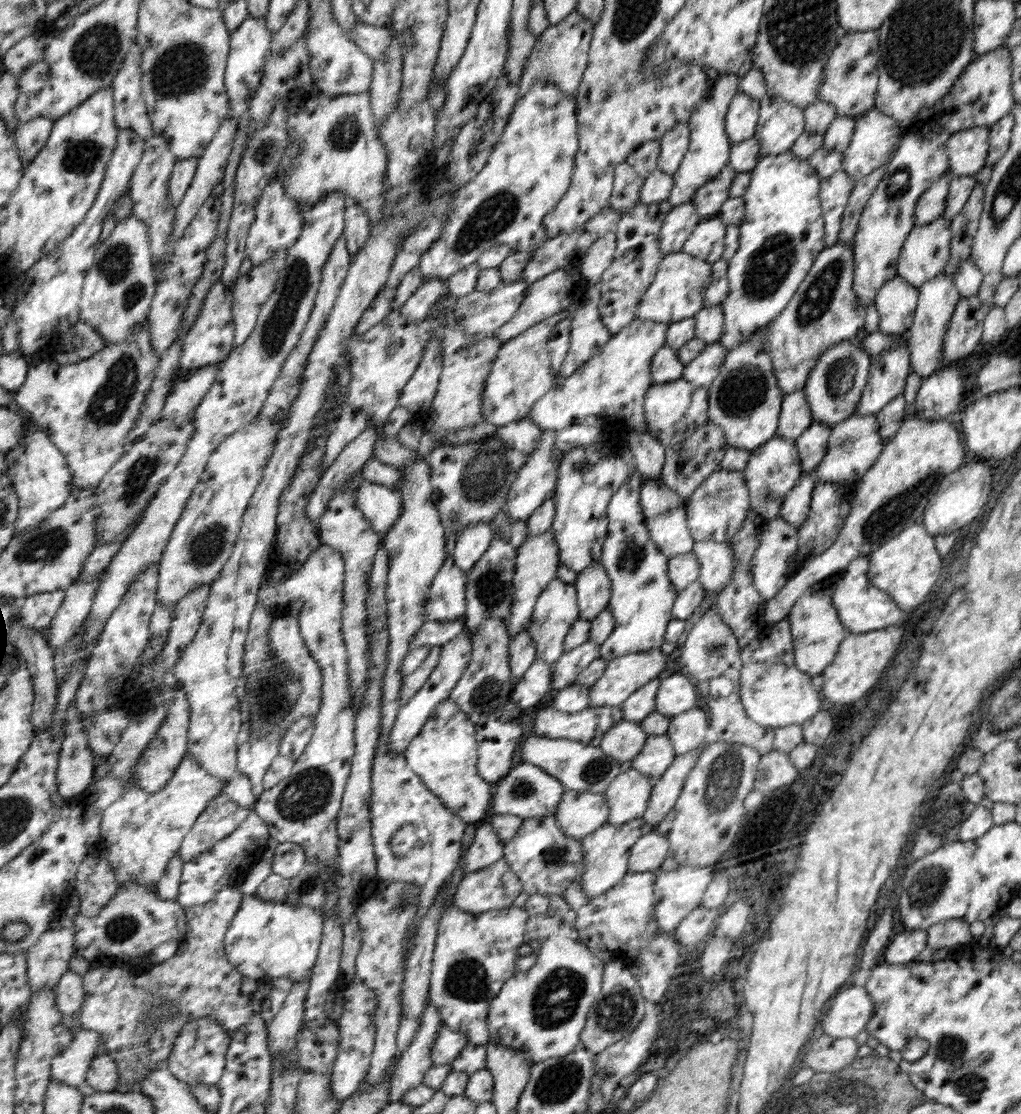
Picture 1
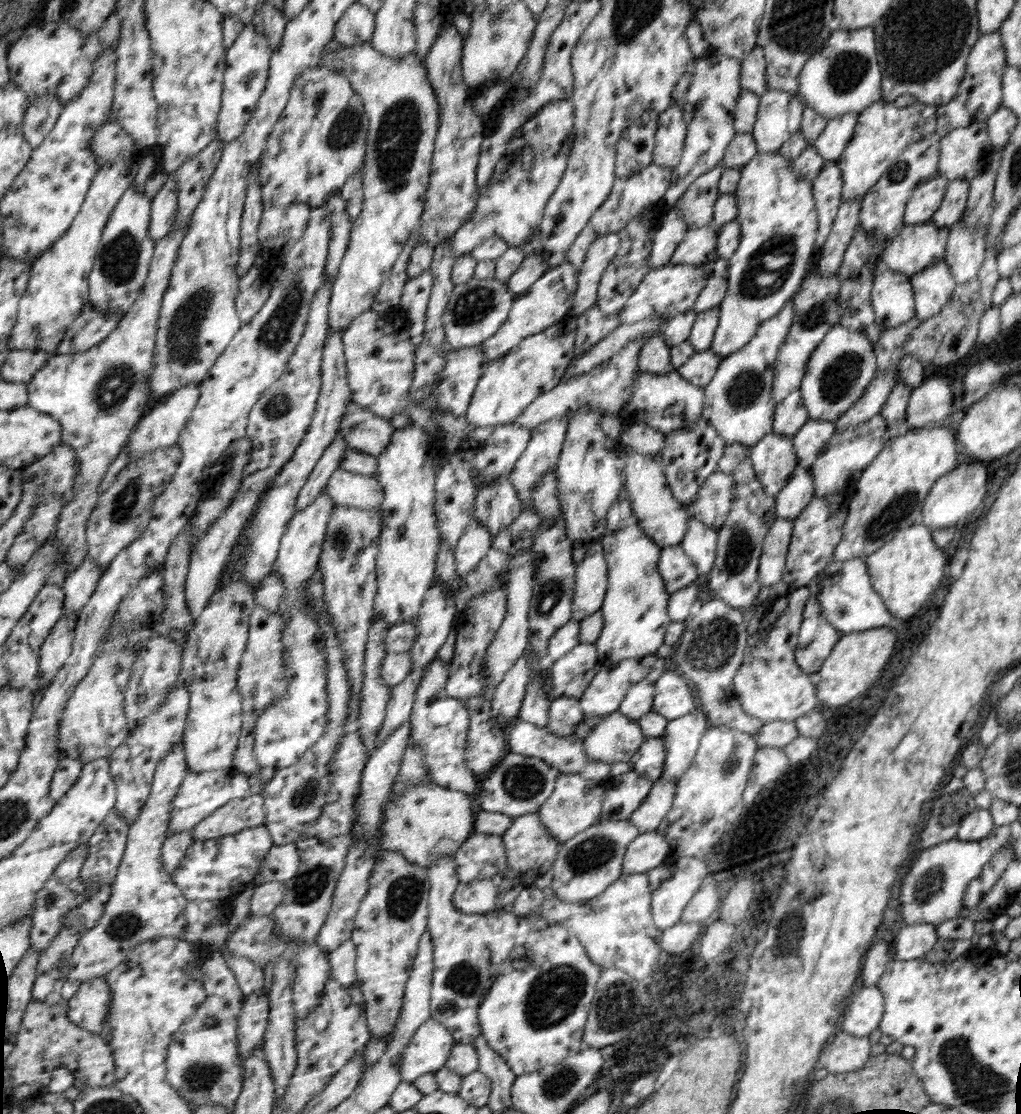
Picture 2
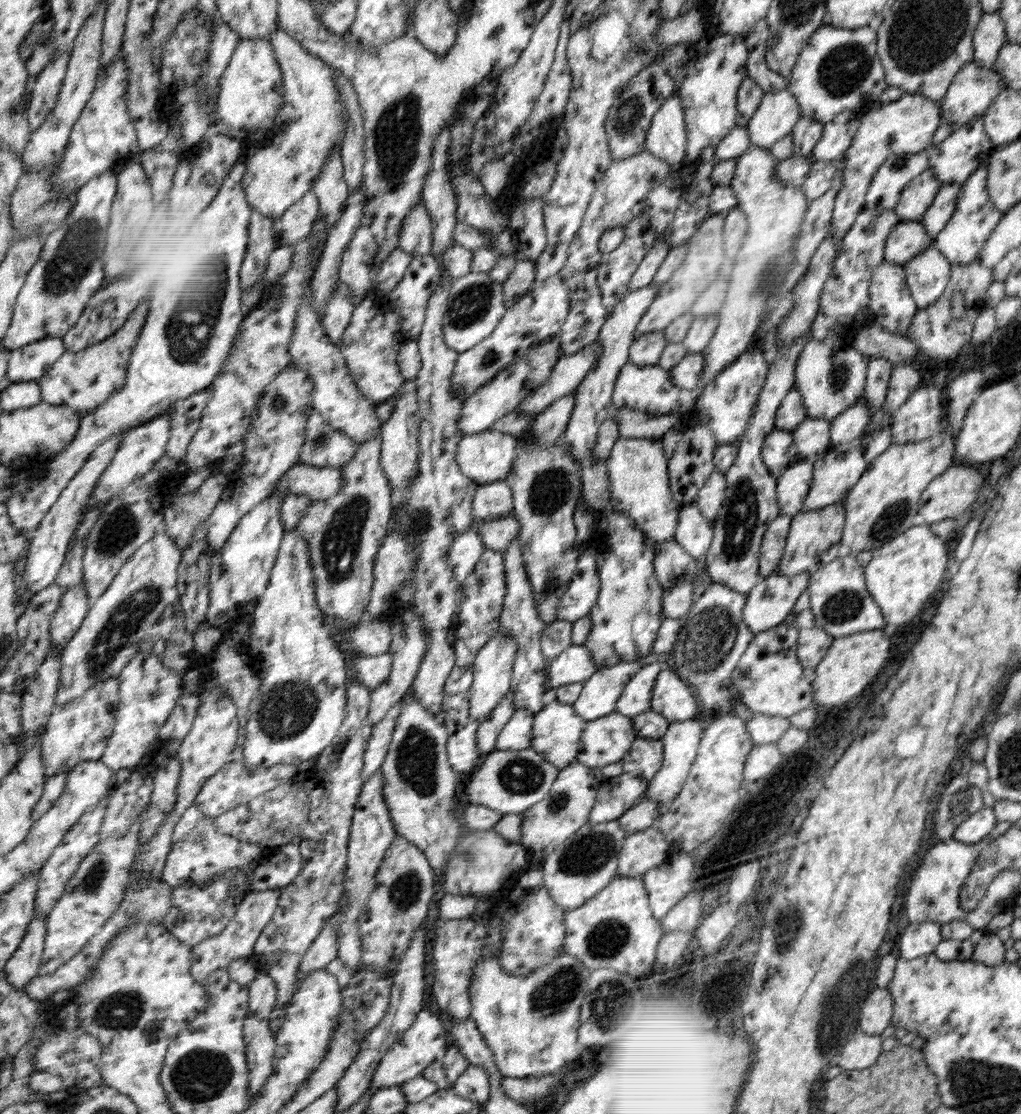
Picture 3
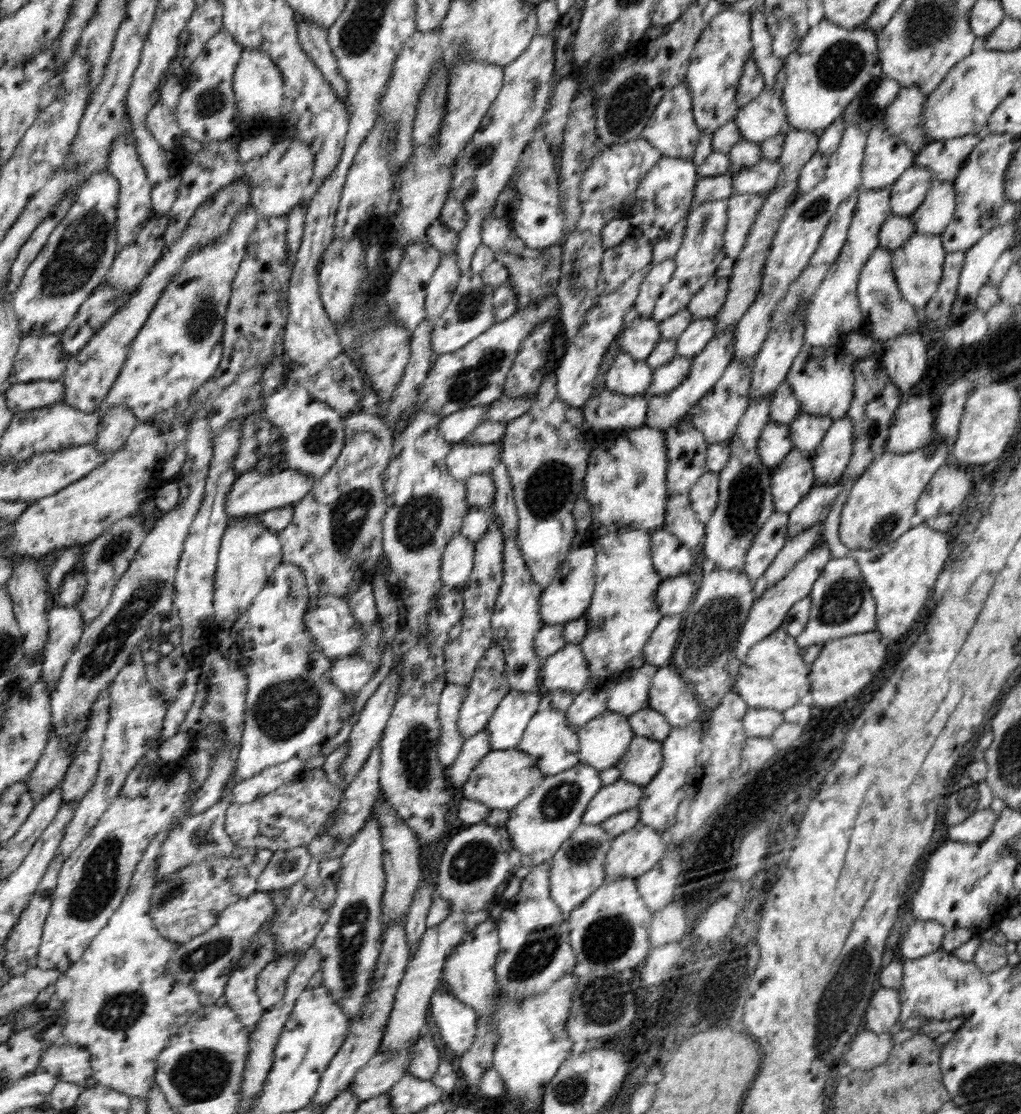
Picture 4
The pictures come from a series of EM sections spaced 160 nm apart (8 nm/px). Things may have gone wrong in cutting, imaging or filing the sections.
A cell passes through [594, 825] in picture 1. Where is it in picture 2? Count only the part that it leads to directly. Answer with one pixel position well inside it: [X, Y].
[575, 806]

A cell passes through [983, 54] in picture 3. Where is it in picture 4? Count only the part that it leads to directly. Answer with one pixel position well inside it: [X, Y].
[988, 15]

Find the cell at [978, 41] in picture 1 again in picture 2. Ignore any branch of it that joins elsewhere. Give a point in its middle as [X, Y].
[994, 6]

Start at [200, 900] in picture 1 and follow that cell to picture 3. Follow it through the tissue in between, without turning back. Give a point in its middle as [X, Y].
[206, 852]

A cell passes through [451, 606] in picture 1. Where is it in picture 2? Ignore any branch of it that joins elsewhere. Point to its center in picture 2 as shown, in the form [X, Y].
[436, 618]

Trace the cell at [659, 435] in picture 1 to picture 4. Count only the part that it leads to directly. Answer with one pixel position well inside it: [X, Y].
[626, 376]

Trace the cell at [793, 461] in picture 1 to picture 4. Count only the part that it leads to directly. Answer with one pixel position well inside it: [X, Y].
[776, 445]

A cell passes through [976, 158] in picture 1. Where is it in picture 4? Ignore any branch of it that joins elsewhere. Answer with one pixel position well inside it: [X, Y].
[945, 158]

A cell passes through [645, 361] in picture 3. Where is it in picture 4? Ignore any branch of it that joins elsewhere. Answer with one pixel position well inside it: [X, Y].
[639, 341]

